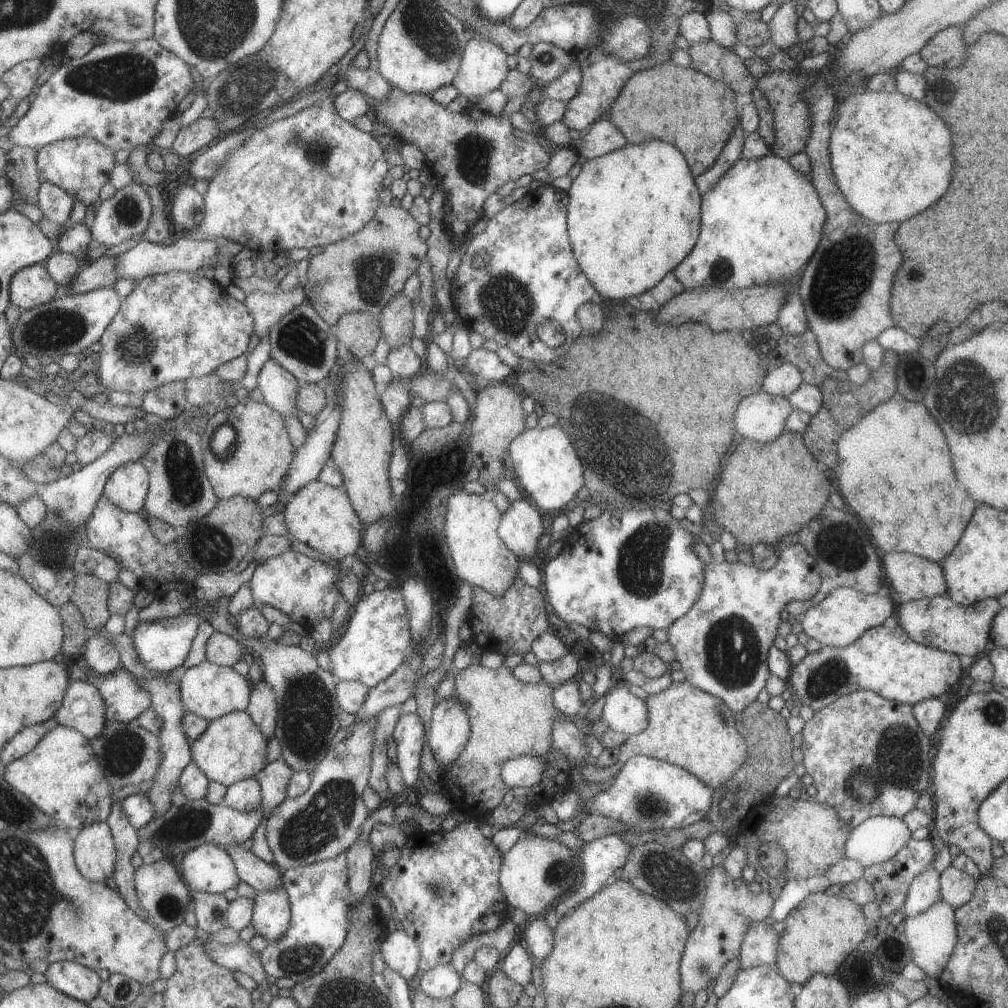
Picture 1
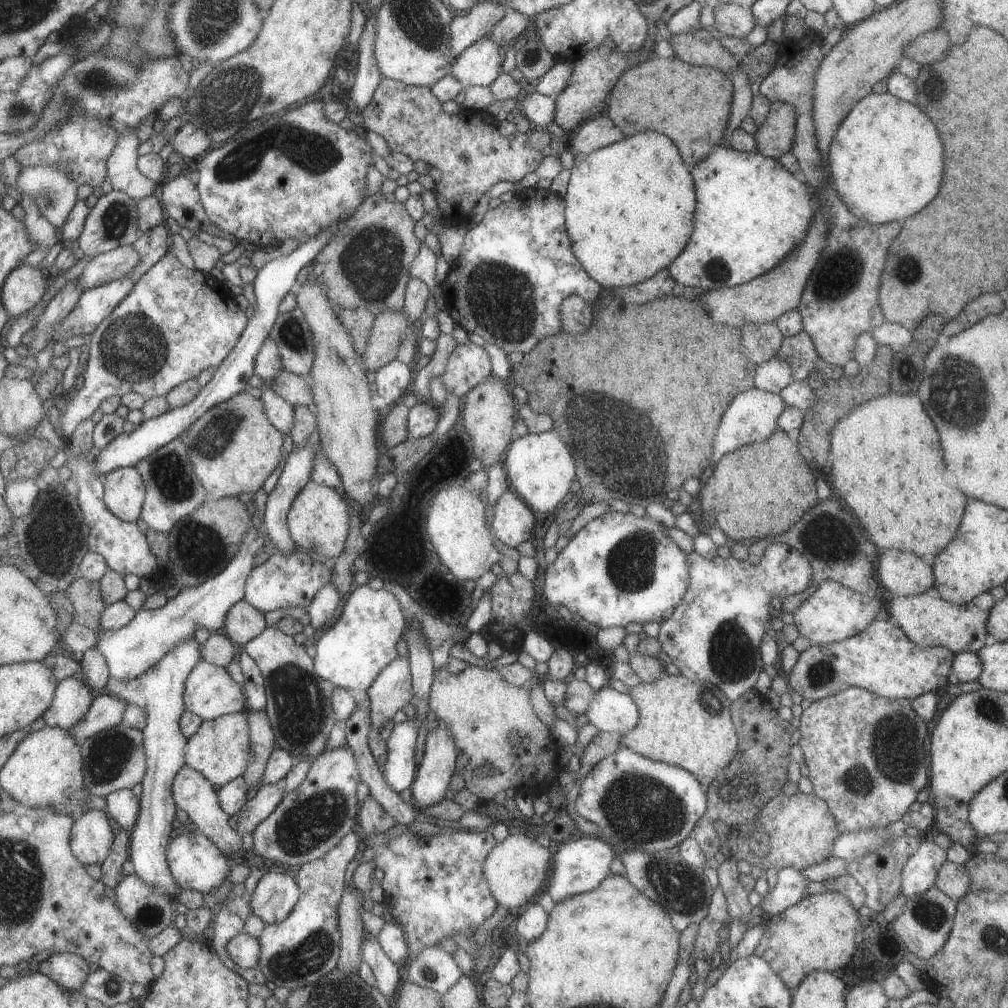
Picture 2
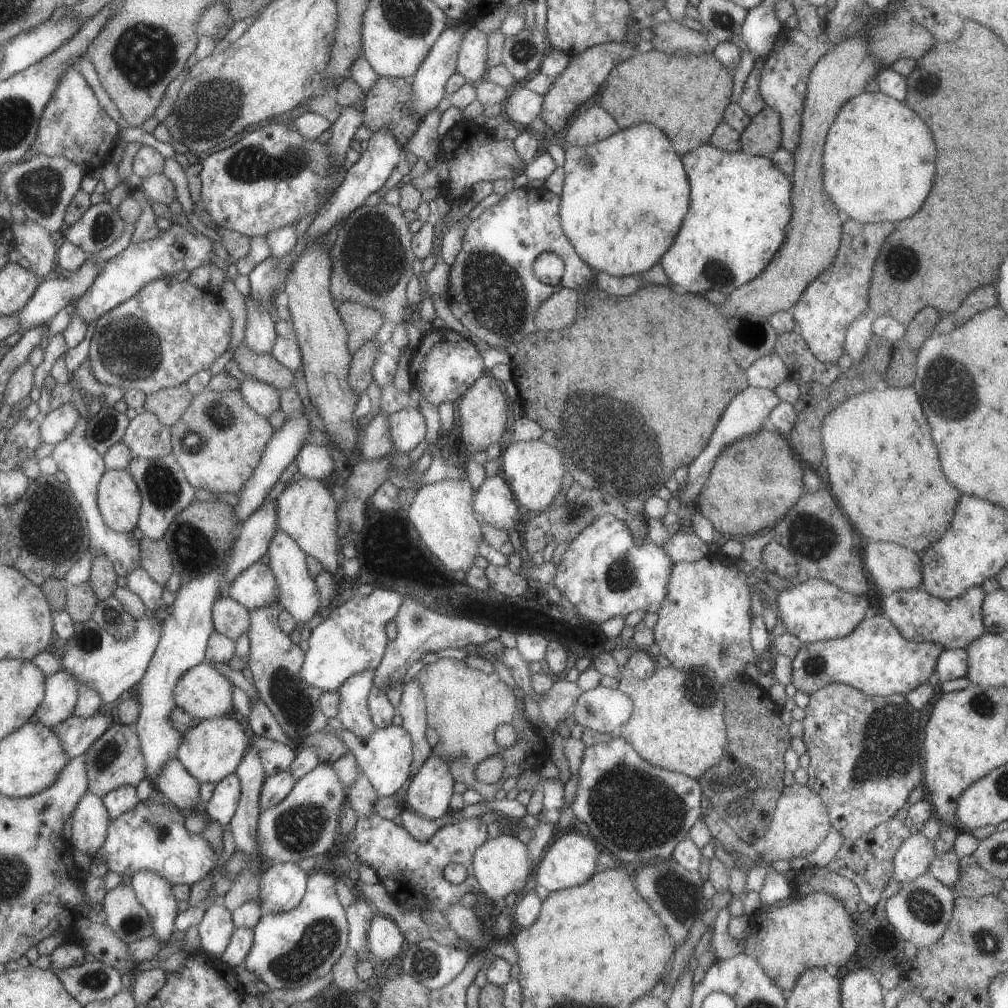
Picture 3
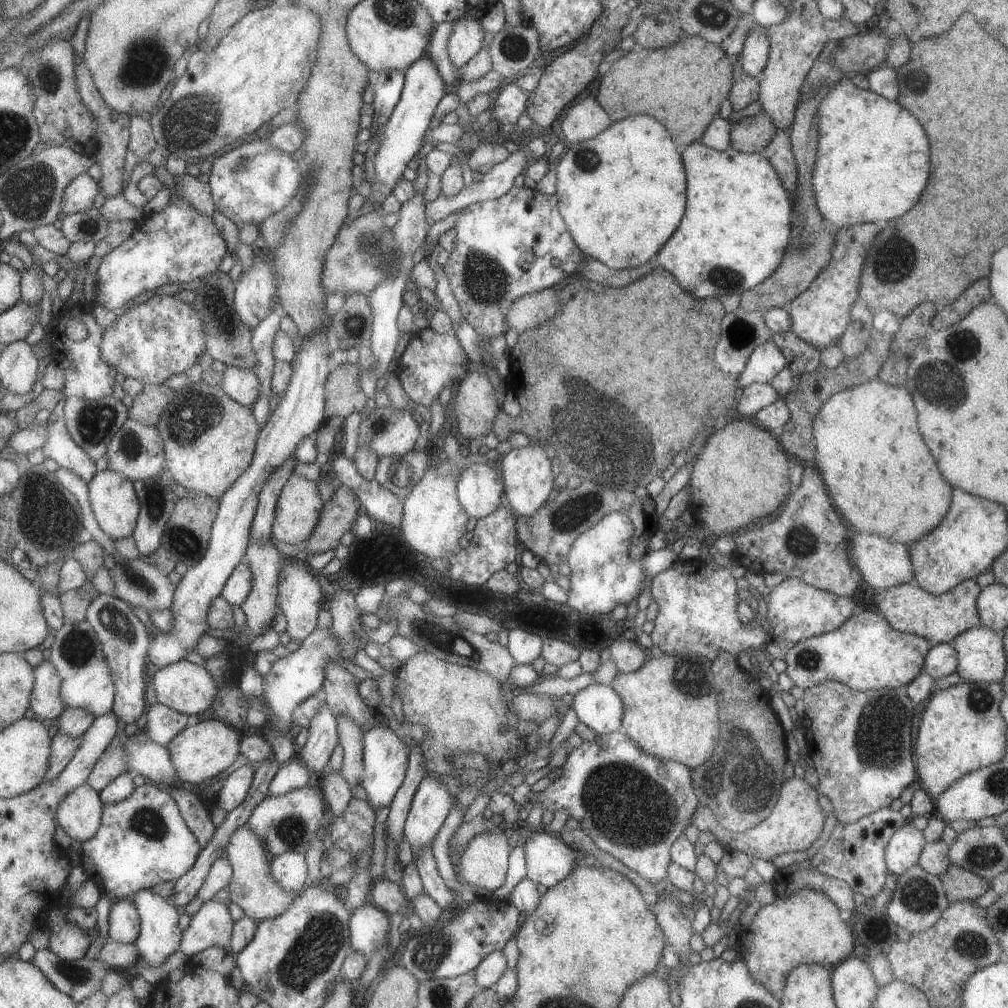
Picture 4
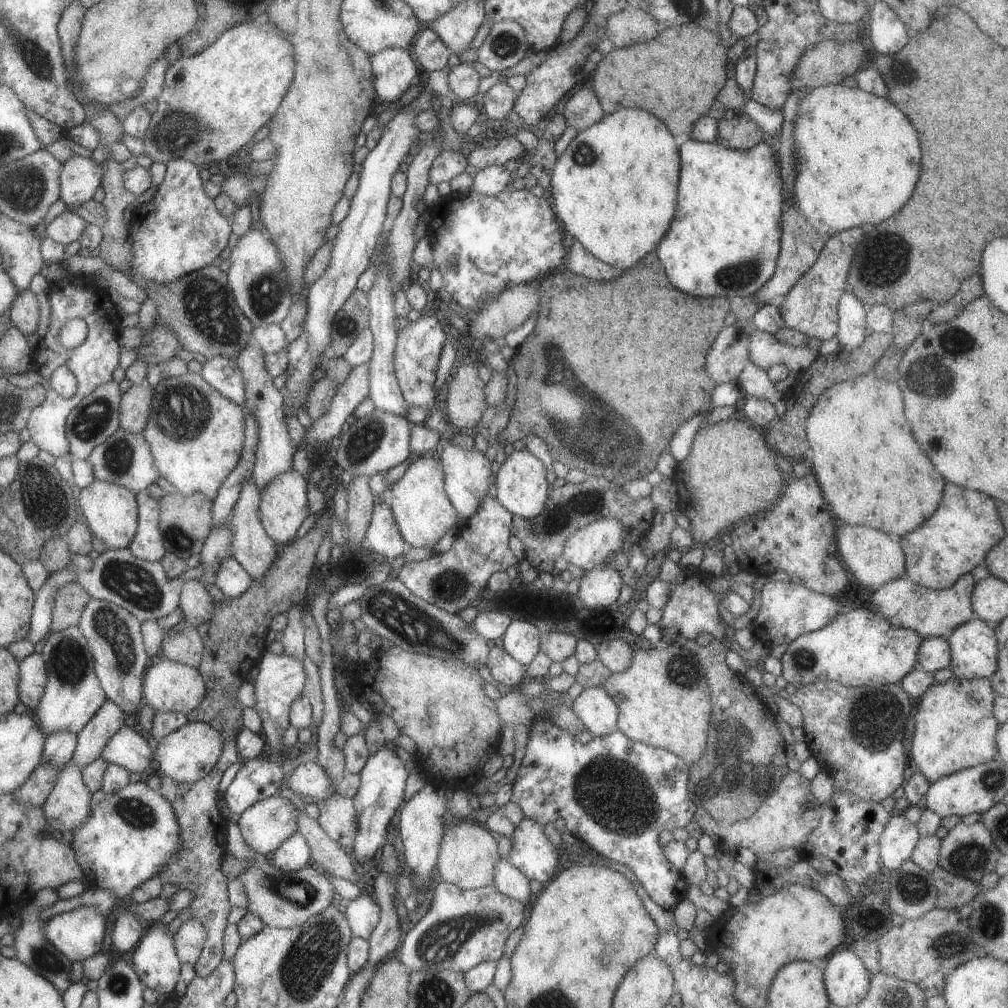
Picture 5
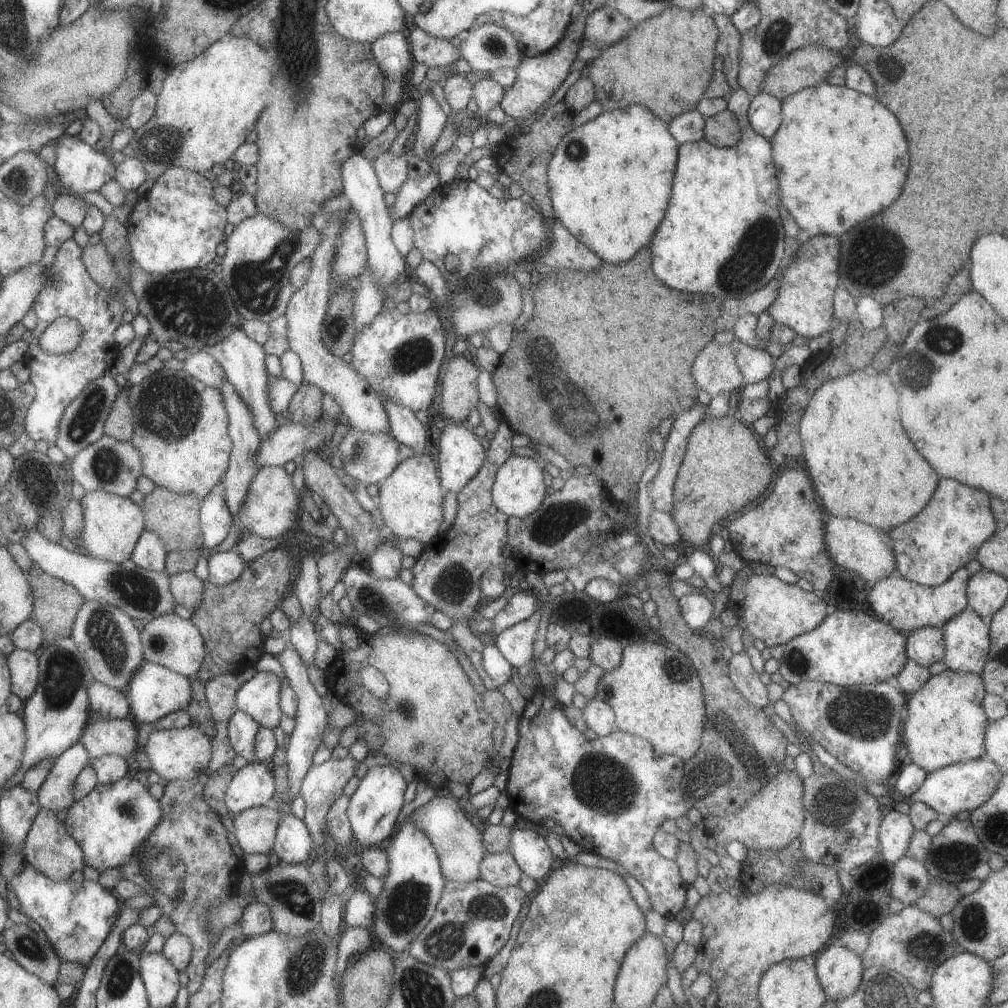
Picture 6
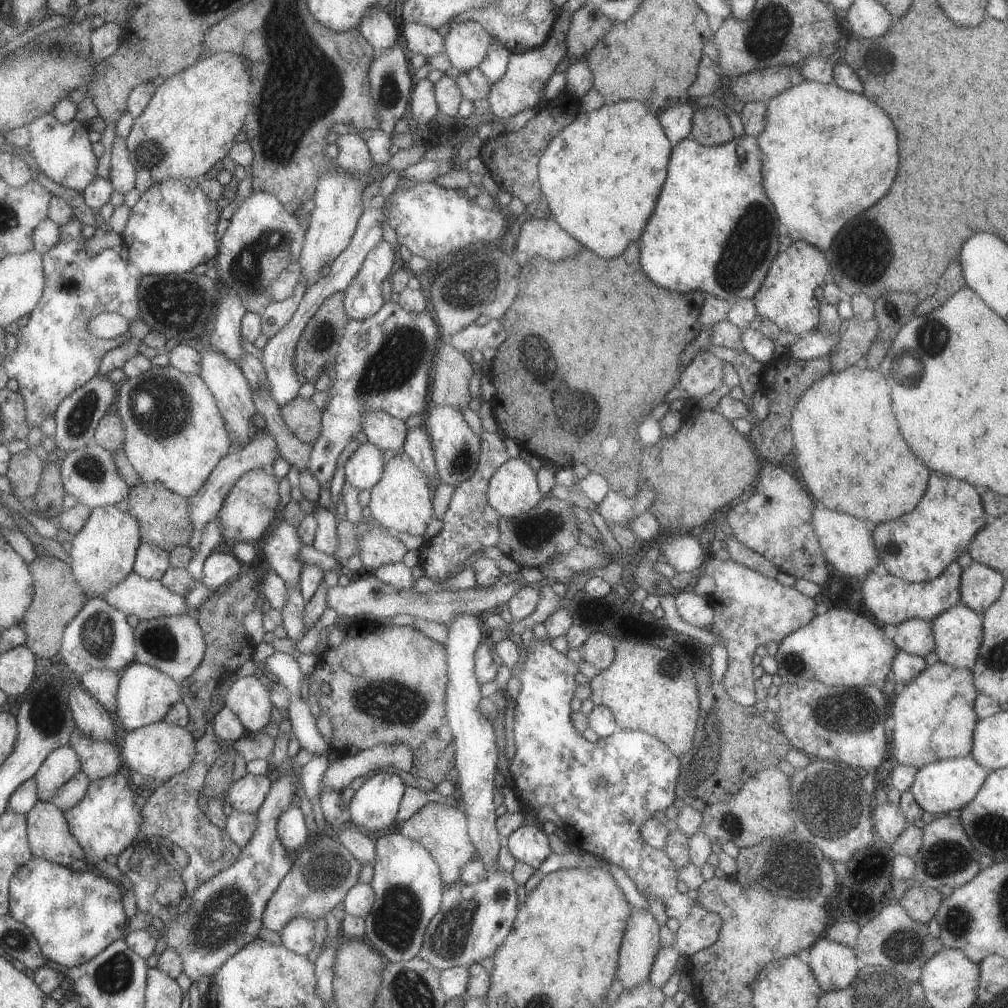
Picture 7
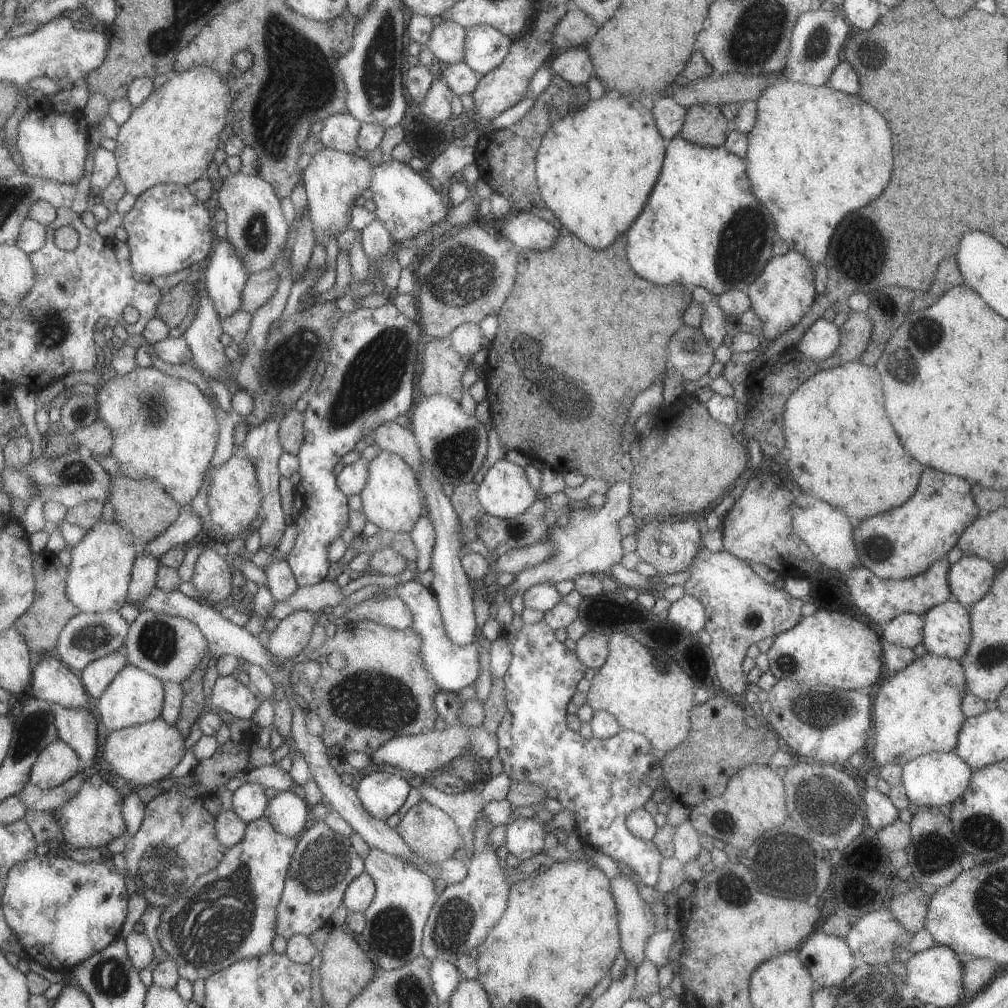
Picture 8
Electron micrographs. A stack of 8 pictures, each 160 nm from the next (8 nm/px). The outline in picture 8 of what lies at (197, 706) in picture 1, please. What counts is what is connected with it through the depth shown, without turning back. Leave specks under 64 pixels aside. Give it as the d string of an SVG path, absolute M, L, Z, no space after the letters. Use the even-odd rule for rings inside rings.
M126 664L113 677L106 686L103 694L97 700L95 712L99 716L99 722L107 730L116 731L128 726L135 726L152 721L160 716L164 703L164 690L162 680L152 674Z

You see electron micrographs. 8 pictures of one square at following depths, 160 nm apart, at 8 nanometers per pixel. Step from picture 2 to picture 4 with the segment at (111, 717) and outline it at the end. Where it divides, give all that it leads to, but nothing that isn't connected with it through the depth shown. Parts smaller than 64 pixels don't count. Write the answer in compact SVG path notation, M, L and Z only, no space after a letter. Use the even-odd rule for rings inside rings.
M52 729L51 737L51 752L48 758L48 769L42 781L48 781L49 779L55 778L55 776L65 768L69 760L73 758L75 751L80 745L80 736L70 737L56 729Z

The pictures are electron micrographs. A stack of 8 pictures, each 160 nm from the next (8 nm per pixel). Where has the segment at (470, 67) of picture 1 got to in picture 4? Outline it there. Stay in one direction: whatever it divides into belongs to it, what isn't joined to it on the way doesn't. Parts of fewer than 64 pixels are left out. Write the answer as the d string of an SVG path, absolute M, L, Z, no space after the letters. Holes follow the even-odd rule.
M469 13L453 24L446 49L453 66L459 69L466 65L476 52L479 52L485 34L477 14Z

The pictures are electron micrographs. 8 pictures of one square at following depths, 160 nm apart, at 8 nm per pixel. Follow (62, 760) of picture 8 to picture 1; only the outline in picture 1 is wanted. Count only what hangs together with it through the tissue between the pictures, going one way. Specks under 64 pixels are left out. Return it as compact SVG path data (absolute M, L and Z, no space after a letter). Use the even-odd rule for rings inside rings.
M106 821L80 828L73 841L74 863L85 880L104 883L113 876L116 846Z

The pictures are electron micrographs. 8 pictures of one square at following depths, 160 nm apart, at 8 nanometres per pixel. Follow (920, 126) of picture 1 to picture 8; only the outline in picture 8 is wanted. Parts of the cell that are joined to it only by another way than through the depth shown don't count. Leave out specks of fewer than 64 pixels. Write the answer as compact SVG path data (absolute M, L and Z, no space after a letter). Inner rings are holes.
M784 79L777 80L759 94L759 98L755 100L755 105L756 122L753 129L746 135L748 146L746 156L743 159L753 197L757 198L757 201L770 213L774 221L776 239L785 243L788 250L799 252L811 264L824 266L831 236L835 233L837 224L841 222L845 214L865 207L865 204L869 204L869 200L875 200L889 182L889 174L891 174L891 130L889 130L887 122L883 120L883 116L877 114L877 110L873 110L871 106L867 106L859 96L833 90L826 85L809 86Z

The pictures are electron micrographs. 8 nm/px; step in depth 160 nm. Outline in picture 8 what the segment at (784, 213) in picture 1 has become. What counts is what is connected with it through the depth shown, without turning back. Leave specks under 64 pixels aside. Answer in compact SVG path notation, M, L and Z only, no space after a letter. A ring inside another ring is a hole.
M675 136L664 143L664 159L657 184L649 200L625 232L627 260L637 276L651 284L693 286L707 290L713 296L728 291L748 292L751 281L757 279L767 262L777 252L774 221L770 213L753 197L745 173L744 161L725 148L703 147Z

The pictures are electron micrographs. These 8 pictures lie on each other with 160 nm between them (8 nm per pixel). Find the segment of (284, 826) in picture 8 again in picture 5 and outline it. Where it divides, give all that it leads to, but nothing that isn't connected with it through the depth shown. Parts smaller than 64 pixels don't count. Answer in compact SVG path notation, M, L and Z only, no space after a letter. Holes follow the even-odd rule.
M298 832L285 839L273 851L271 864L284 873L293 873L311 863L310 850L306 840Z

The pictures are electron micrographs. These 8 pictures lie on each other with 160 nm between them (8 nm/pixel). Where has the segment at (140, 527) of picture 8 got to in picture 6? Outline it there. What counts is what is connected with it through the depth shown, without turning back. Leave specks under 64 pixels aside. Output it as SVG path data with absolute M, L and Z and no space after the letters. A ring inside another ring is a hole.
M155 487L144 496L144 501L140 506L144 514L144 529L157 534L167 552L202 550L200 501L193 493L179 494L167 490L165 487Z

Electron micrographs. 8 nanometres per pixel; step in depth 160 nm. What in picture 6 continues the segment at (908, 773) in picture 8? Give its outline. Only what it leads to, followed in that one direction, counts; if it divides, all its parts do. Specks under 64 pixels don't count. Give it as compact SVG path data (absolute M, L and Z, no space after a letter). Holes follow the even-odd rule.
M978 758L944 766L939 770L927 773L923 784L908 798L909 802L922 802L943 814L945 820L959 814L971 812L985 804L995 792L999 779L1003 776L1000 768L988 758Z

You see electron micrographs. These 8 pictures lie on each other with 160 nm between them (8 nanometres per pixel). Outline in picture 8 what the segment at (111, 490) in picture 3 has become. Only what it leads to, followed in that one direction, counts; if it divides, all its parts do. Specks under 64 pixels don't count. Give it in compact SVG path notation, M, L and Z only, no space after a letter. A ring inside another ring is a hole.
M98 521L85 531L70 550L66 576L66 595L81 613L117 611L126 603L132 564L138 547L133 544L130 530L115 521Z

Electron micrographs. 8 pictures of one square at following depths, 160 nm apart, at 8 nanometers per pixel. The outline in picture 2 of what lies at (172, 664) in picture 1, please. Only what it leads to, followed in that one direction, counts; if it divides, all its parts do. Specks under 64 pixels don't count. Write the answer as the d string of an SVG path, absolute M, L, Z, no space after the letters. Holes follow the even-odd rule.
M251 525L242 538L239 550L219 574L203 584L181 588L174 598L168 599L160 608L135 612L133 618L117 630L99 629L94 647L103 655L109 676L124 681L143 674L182 640L191 637L198 628L207 628L211 633L222 632L227 611L244 598L245 581L255 566L253 557L263 550L264 535L262 528Z

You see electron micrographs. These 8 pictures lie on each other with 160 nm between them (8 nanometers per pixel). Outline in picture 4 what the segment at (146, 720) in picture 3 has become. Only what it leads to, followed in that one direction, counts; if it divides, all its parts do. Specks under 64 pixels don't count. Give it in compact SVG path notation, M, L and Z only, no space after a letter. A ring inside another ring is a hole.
M323 328L321 331L317 331L314 335L311 335L308 339L301 341L301 350L297 354L295 353L294 358L291 360L291 366L293 365L292 375L286 384L283 396L279 398L273 414L271 414L266 420L266 423L258 430L252 461L237 477L237 480L218 499L218 509L215 520L210 528L209 542L205 554L195 566L187 568L185 574L180 578L180 582L174 588L173 600L170 606L170 611L172 612L171 626L165 632L159 631L148 644L147 658L153 663L155 668L162 669L168 664L180 661L185 656L185 652L189 652L189 650L194 651L197 642L200 641L203 635L211 632L210 626L206 621L209 603L213 600L213 597L220 595L225 581L229 578L235 566L243 562L244 552L249 541L248 536L252 518L254 517L254 511L258 503L256 496L260 491L261 485L275 469L279 469L288 458L294 456L297 444L303 440L303 437L308 437L311 433L315 433L321 424L326 421L324 413L324 384L328 372L332 367L332 362L329 358L327 337L325 336L326 332Z

